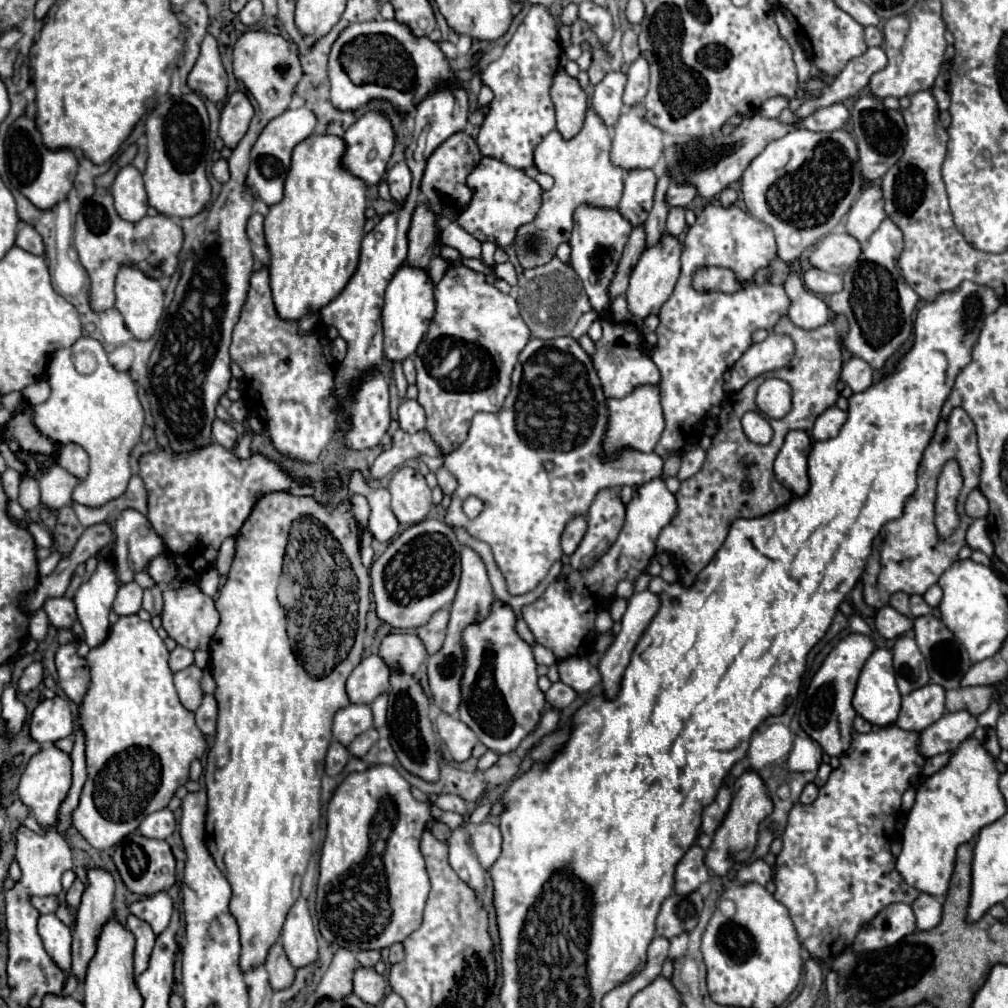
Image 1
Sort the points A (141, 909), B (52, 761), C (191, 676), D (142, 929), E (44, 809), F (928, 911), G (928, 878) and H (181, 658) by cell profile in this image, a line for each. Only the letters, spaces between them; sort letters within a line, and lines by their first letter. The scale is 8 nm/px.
A
B E
C
D
F
G
H

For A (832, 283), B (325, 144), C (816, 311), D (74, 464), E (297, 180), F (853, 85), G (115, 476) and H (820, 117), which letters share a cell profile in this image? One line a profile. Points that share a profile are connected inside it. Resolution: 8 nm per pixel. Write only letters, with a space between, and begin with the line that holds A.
A
B E
C
D
F
G
H

